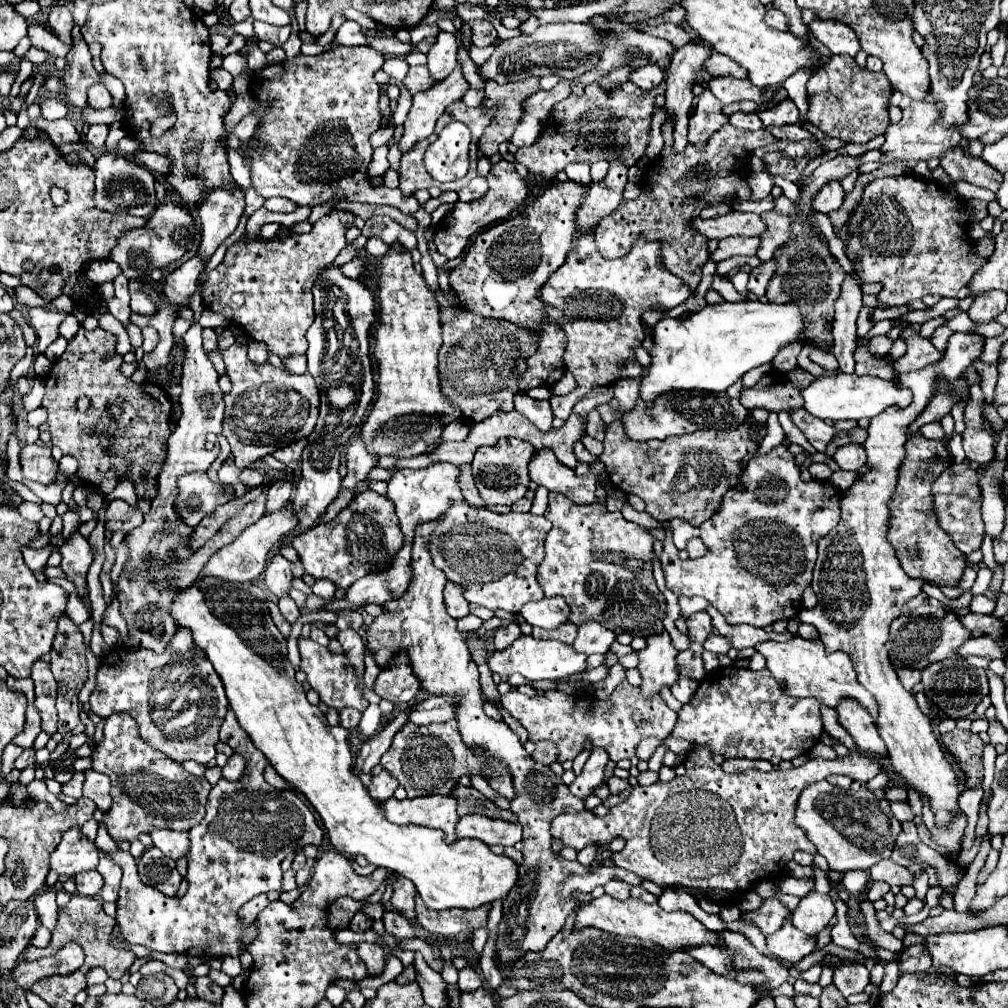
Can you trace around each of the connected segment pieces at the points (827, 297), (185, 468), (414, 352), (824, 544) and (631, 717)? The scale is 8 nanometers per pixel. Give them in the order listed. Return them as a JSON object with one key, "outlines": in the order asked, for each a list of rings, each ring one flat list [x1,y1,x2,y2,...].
{"outlines":[[[837,155,831,161,819,165,803,181,797,181,799,187,799,207,801,213,797,213,795,203,791,199,787,199,785,195,781,195,779,199,775,199,775,207,773,211,777,211,779,215,787,215,791,217,791,229,793,229,793,239,789,243,785,243,783,247,779,247,773,255,775,263,777,263,777,271,769,281,767,293,765,297,771,303,797,303,799,311,803,315,803,343,813,343,817,349,823,351,831,351,833,345,833,335,831,335,831,301,835,301,839,297,839,287,845,279,845,271,839,263,831,263,837,261,831,251,827,241,823,241,823,233,821,229,815,227,815,223,811,221,811,213,815,213,813,209,813,197,831,177,833,179,843,179,843,175,847,173,847,167,859,167,859,157,851,157,851,155]],[[193,323,191,329,183,335,183,341,187,345,187,353,185,353,185,363,183,363,183,379,181,379,181,409,183,415,175,427,175,431,169,437,169,449,167,449,167,461,157,477,159,481,159,489,157,489,157,501,153,499,153,505,157,507,171,507,175,497,177,497,177,477,187,475,187,473,195,473,195,471,207,471,209,465,217,459,219,451,215,449,207,449,207,441,209,437,215,433,221,433,221,425,223,425,223,393,217,385,219,373,215,371,213,363,209,361,203,345,201,345,201,331,203,327,199,323]],[[393,249,381,257,375,265,377,289,379,289,379,327,375,331,375,359,379,365,379,385,377,401,363,423,361,437,367,445,369,455,373,455,371,439,377,429,385,423,411,415,439,415,443,425,457,421,463,413,461,409,441,393,437,353,441,349,441,323,439,323,439,303,427,289,425,279,413,269,411,253,395,253]],[[953,333,947,341,943,359,919,369,919,371,909,371,909,373,899,373,897,381,901,387,909,387,913,391,913,403,911,407,889,407,887,411,883,411,883,415,877,415,875,419,871,419,869,425,869,437,863,443,865,451,867,451,867,467,869,471,863,473,859,477,859,481,855,481,847,491,843,491,841,495,841,520,839,525,819,541,819,557,815,563,815,571,813,571,813,591,817,595,817,605,813,609,803,609,799,613,799,621,809,623,817,629,819,639,825,643,827,651,843,651,849,655,859,683,875,697,877,707,879,707,879,715,875,719,875,725,881,733,881,739,887,745,889,751,889,759,891,759,891,767,893,771,903,777,907,781,909,787,917,789,919,793,927,795,937,819,937,827,943,829,949,825,949,821,953,821,951,813,959,811,957,807,957,797,959,797,959,785,957,785,957,777,951,769,951,765,945,759,945,753,931,729,931,721,927,715,921,713,921,709,915,703,915,697,903,689,895,667,891,667,893,663,889,661,889,653,885,649,885,643,889,639,889,625,893,619,897,619,901,615,903,605,917,597,923,589,923,585,931,583,927,579,911,579,907,577,907,573,903,573,899,559,895,555,895,549,891,547,887,533,889,533,889,519,891,519,891,509,889,509,889,499,895,491,897,485,897,477,899,477,899,467,905,459,905,443,907,443,907,429,909,425,917,419,917,415,927,407,927,403,931,401,933,395,937,395,937,389,941,385,949,385,953,383,957,377,961,377,961,373,981,355,985,347,985,337,981,335,971,335,971,333]],[[623,681,607,701,599,701,589,693,583,695,565,695,561,691,547,691,545,695,523,695,517,689,511,689,501,697,501,705,527,729,531,741,549,739,559,747,559,763,575,759,583,751,585,741,593,741,595,747,603,747,611,761,631,759,641,739,657,737,665,739,675,727,675,711,671,711,661,695,647,699,641,695,639,687]]]}

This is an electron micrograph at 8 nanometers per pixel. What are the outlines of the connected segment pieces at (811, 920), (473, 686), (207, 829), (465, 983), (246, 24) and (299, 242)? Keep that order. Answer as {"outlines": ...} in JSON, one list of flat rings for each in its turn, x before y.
{"outlines":[[[811,891,811,895,805,895,799,901,797,909,791,913,791,921,803,933,815,935,827,927,833,915,835,915,835,903,831,895,821,895,817,891]],[[423,523,423,527,419,527,419,531,415,533,415,543,413,543,413,581,411,587,407,589,407,593,401,599,389,601,385,603,385,615,379,615,373,625,369,627,367,633,367,641,371,645,371,651,377,659,377,663,381,667,387,667,387,661,399,651,399,649,407,649,409,657,411,657,411,665,415,675,419,675,421,679,421,689,429,695,459,695,461,697,461,705,457,711,457,723,459,723,459,733,463,735,463,741,471,747,479,747,479,751,483,751,489,759,499,759,503,763,507,763,507,767,511,767,511,775,513,775,513,783,515,783,515,791,517,797,511,801,511,811,517,815,519,823,523,825,523,863,519,865,519,879,515,883,515,887,509,891,509,895,503,901,503,919,497,925,497,939,495,939,495,961,499,963,499,967,511,965,515,961,519,961,525,953,529,951,543,951,545,945,561,931,567,915,575,909,577,901,573,899,573,891,583,891,583,893,591,893,597,885,605,885,611,879,621,879,629,885,641,885,645,879,641,879,635,873,629,873,621,867,615,865,599,865,597,869,591,867,583,867,579,861,565,861,561,855,551,853,551,819,555,815,567,813,567,811,583,811,585,801,577,799,569,787,555,777,555,773,545,767,539,765,537,761,533,761,533,757,525,751,525,747,521,745,519,737,501,721,497,723,495,719,487,717,483,713,483,699,481,699,481,685,479,685,479,671,477,665,471,659,471,653,467,649,467,643,463,639,463,635,457,631,457,621,447,613,445,605,443,605,443,589,445,589,445,575,443,571,439,571,433,563,431,563,431,555,427,553,429,547,429,533,431,527,435,527,435,523]],[[229,709,227,717,221,725,221,741,231,745,231,749,247,759,247,767,243,773,243,779,237,783,229,783,221,779,209,793,207,799,207,815,199,825,195,825,189,831,191,847,187,853,187,881,189,889,183,897,167,897,160,893,155,887,145,885,139,875,137,875,137,861,129,851,113,851,107,853,107,857,121,867,123,879,121,879,121,889,119,889,119,899,117,899,117,927,123,935,125,941,131,945,143,945,149,951,155,953,183,953,183,955,193,955,193,957,239,957,241,951,247,949,251,939,255,939,255,925,249,929,241,927,237,911,255,895,269,893,269,891,279,891,283,871,281,871,281,861,289,853,301,851,303,845,321,845,323,841,323,831,317,825,315,813,309,807,309,803,295,791,279,791,271,787,263,779,263,769,267,765,267,757,251,743,249,735,239,727,235,713]],[[467,965,465,969,459,971,459,989,461,989,463,993,471,993,471,991,479,989,481,985,483,985,483,981,481,981,481,977,475,973,473,967]],[[249,17,240,23,235,23,234,30,237,33,241,34,245,39,255,38,259,41,257,35,253,31,253,25,252,25,253,22,254,22,253,17]],[[331,211,321,217,311,233,273,237,269,241,251,239,233,243,225,259,201,277,199,295,203,305,221,313,231,325,243,329,251,339,263,341,269,353,279,357,301,355,307,351,305,333,313,323,311,287,327,263,347,245,345,231,355,225,351,211]]]}

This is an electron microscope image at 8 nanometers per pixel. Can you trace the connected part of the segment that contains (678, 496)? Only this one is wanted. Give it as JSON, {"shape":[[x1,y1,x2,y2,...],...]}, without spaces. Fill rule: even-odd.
{"shape":[[617,419,611,425,607,425,605,435,605,449,599,455,599,461,605,463,605,469,609,473,609,481,615,489,623,491,625,495,637,495,645,501,647,513,657,521,671,521,675,517,687,519,691,525,701,525,709,517,713,517,723,501,723,495,729,489,739,489,741,485,741,461,745,455,755,453,755,443,751,439,743,439,743,427,739,431,697,431,695,435,685,437,667,437,663,441,633,441,625,435,623,423]]}

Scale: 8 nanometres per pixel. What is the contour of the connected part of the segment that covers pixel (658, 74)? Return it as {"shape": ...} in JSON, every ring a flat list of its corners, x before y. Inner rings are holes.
{"shape":[[647,65,631,73,631,83,641,89,655,89,663,83,663,69,659,65]]}

